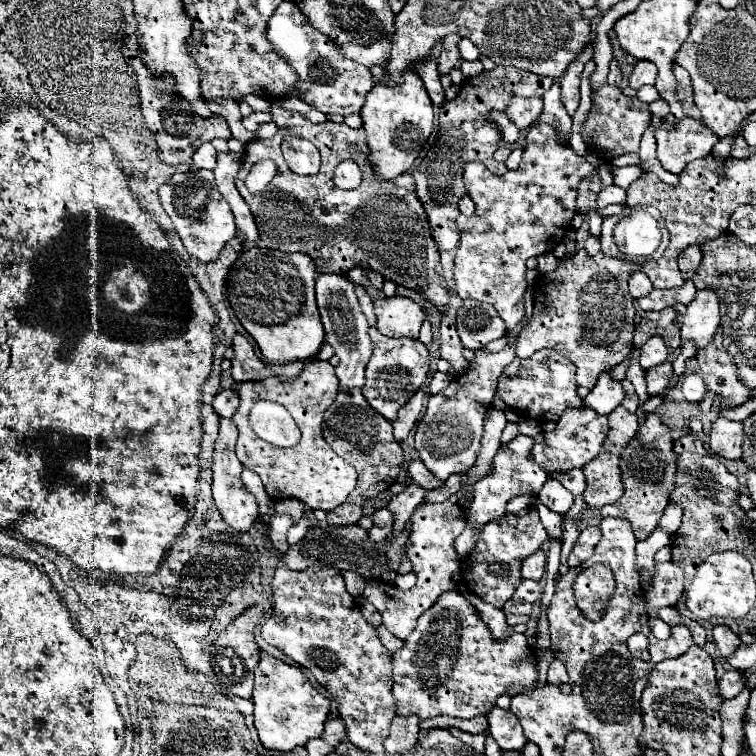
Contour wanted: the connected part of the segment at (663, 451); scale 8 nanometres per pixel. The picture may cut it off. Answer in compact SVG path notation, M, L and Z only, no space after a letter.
M647 414L637 434L621 452L621 480L625 494L615 504L601 508L601 516L617 516L629 520L633 524L637 540L645 540L653 532L653 528L657 528L663 510L669 504L669 494L675 490L675 474L677 454L673 450L671 432L659 420L659 414Z

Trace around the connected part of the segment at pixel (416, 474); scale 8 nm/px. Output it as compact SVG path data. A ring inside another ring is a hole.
M413 460L407 468L407 474L413 478L415 484L421 484L425 490L435 490L435 488L441 488L445 484L445 480L435 478L421 460Z

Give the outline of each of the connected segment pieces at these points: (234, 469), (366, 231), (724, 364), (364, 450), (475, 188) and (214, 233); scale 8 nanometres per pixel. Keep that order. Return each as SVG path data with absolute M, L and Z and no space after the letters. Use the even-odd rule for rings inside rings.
M221 418L221 428L219 428L217 442L215 442L215 454L213 454L213 466L211 466L211 470L213 470L213 498L215 498L215 504L217 504L223 520L229 526L233 526L235 530L247 532L255 524L255 520L259 518L259 512L257 512L255 496L251 492L247 492L247 488L241 482L243 466L239 464L239 460L235 456L237 436L239 436L239 430L233 424L233 420Z
M281 100L271 104L269 112L273 114L273 122L285 128L279 128L271 140L249 142L245 148L243 168L237 176L237 190L249 204L259 230L259 246L307 254L321 274L347 274L351 268L369 268L397 286L421 292L439 310L439 314L445 314L449 306L449 288L447 280L443 278L439 250L433 242L423 204L419 202L411 184L381 182L373 176L363 152L367 150L363 128L353 130L347 124L335 122L313 124L299 112L285 110ZM283 134L303 136L317 146L321 152L321 170L315 176L297 176L287 168L281 154ZM349 144L359 144L363 182L359 190L347 192L335 188L331 178L339 162L353 158ZM255 158L269 158L277 164L277 176L261 194L251 194L245 188L245 178Z
M717 328L713 340L705 348L701 348L695 358L699 362L707 390L719 396L721 400L727 400L731 406L741 406L753 396L749 386L741 382L733 356L723 346L721 328Z
M355 388L353 392L339 390L335 404L331 404L323 414L323 438L341 458L353 464L359 474L357 488L349 494L345 504L327 512L327 522L329 526L357 524L357 520L363 518L365 500L397 482L405 460L403 450L393 438L393 426L385 418L381 418L379 412L373 412L373 408L369 408L369 402L363 398L359 388Z
M535 124L533 128L527 130L523 160L521 160L521 166L513 172L495 176L481 162L465 162L463 182L465 182L467 194L475 202L475 212L469 218L457 218L457 228L461 234L459 250L455 254L455 282L457 282L459 298L463 300L473 298L479 302L493 304L497 314L505 322L507 332L511 332L523 320L521 296L527 290L525 260L529 256L541 256L561 244L563 236L571 228L579 182L589 180L597 174L599 170L591 166L585 160L585 156L575 154L571 146L559 146L555 142L555 132L551 130L549 124Z
M211 170L175 172L161 186L159 198L161 198L161 204L171 204L171 208L173 208L173 202L175 202L175 208L183 208L181 202L185 202L185 210L183 212L169 212L169 218L173 220L175 230L181 236L189 254L193 254L201 262L213 262L219 256L223 244L237 234L233 212L231 212L229 204L225 204L225 200L221 200L221 194L217 192L217 186L213 184L213 172ZM169 186L195 186L195 188L169 190ZM177 202L179 202L179 206L177 206Z

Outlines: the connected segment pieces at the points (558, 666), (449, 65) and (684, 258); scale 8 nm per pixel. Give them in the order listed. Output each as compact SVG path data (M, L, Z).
M553 660L553 664L549 666L549 672L547 672L547 684L561 686L561 684L567 684L567 682L569 682L569 676L567 676L565 664L561 664L559 660Z
M449 34L443 38L443 48L441 48L441 56L439 56L439 76L449 74L457 62L459 62L459 50L457 50L457 42L461 40L461 36L457 34Z
M689 246L679 254L679 270L685 280L691 280L697 266L701 262L701 248L699 246Z

